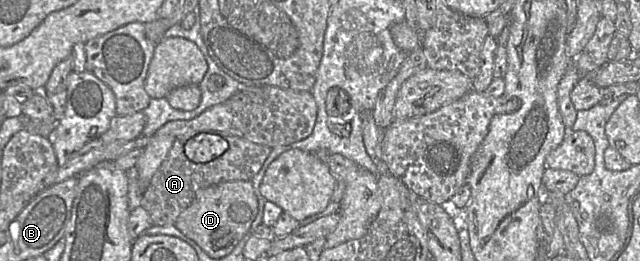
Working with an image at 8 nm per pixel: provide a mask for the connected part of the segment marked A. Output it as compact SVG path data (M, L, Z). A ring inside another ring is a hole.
M190 131L176 137L167 157L164 159L146 187L142 196L141 206L148 212L152 226L175 226L174 224L179 215L190 206L196 193L200 189L223 182L251 180L260 171L272 150L272 148L265 145L256 144L234 136L221 135L219 132L216 132L228 142L228 149L221 156L208 163L195 163L189 160L185 155L184 146L188 140L194 138L200 133L202 132Z

